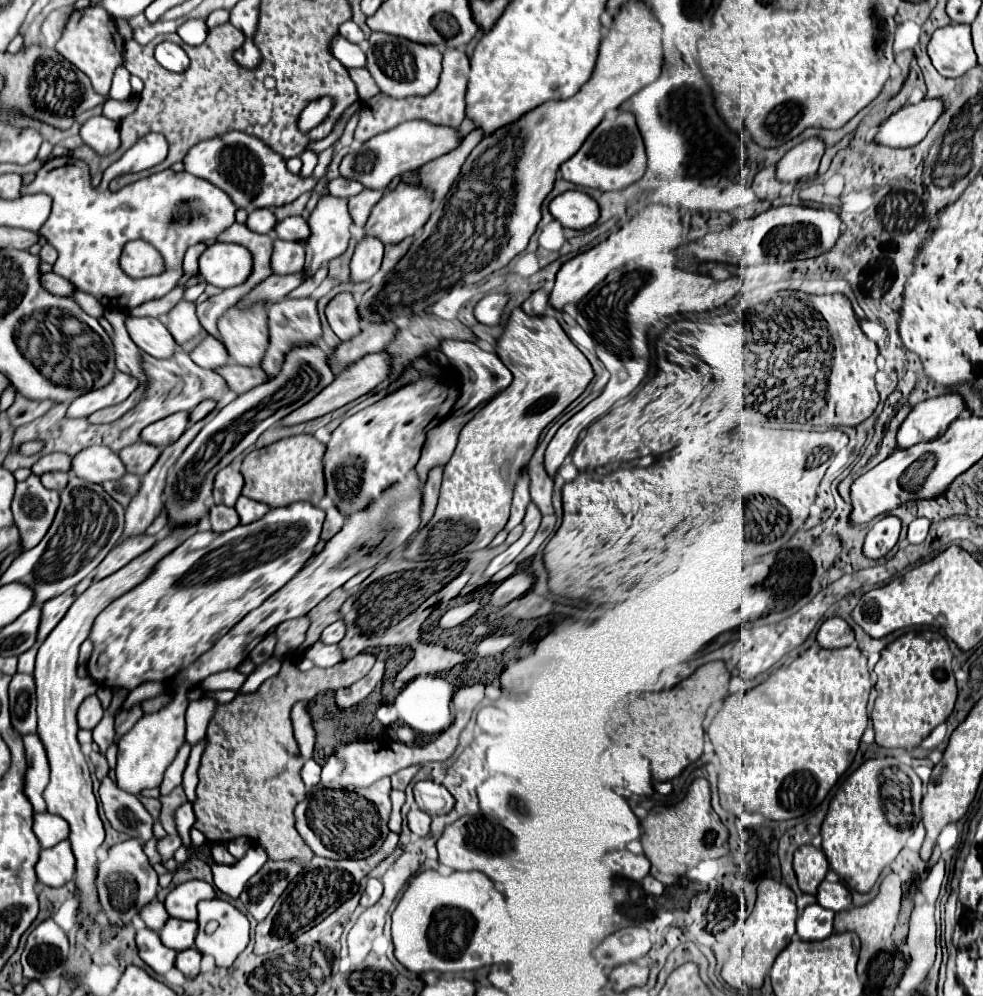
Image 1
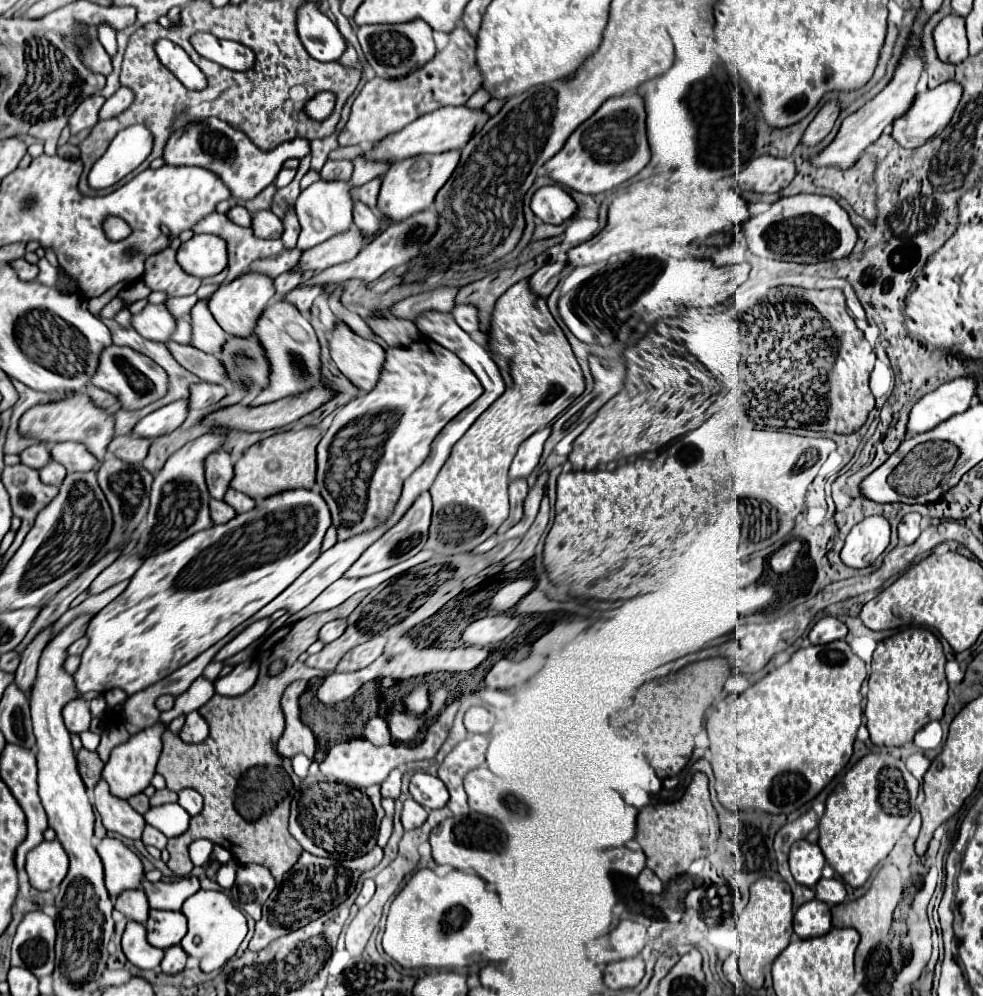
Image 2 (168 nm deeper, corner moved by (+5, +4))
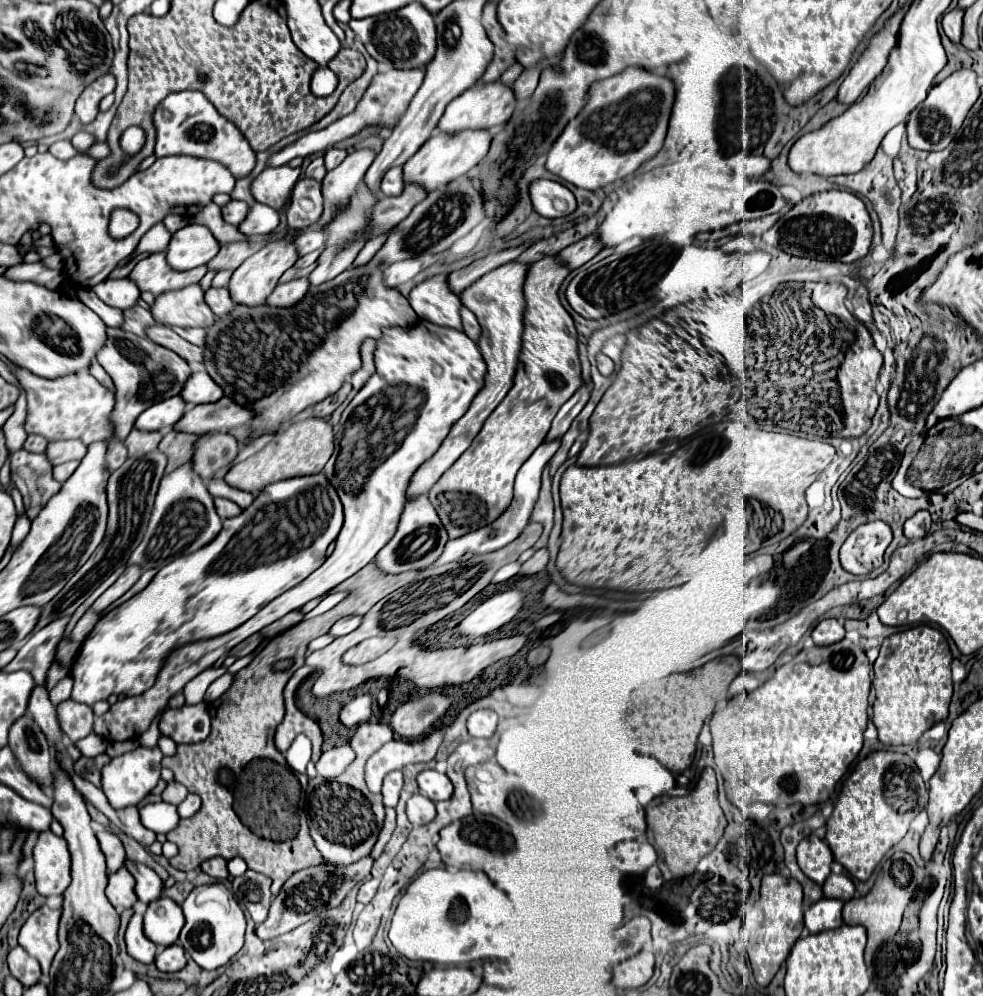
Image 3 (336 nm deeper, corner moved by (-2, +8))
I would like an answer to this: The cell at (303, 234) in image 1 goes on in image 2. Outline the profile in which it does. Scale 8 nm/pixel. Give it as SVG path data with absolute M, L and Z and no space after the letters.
M262 210L252 216L252 232L256 238L280 238L282 236L282 220L272 210Z

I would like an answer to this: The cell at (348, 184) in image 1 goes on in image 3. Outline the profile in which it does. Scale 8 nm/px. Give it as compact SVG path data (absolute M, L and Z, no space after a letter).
M329 148L325 154L325 168L333 170L335 166L339 166L339 162L343 162L343 158L347 156L347 150L337 150L337 148Z

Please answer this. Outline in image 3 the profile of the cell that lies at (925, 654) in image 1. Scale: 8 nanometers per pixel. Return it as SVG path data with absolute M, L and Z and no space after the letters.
M919 624L885 638L879 658L873 664L873 686L877 696L871 718L883 744L915 744L925 730L947 718L953 696L951 660L949 644L937 628Z

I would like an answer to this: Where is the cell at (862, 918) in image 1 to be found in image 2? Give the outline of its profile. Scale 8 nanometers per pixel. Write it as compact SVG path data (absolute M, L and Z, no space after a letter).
M884 864L878 870L876 878L870 884L870 890L864 896L860 896L854 902L846 902L846 904L842 902L842 904L832 906L832 926L836 926L836 928L846 928L846 926L856 928L860 932L860 936L862 936L860 946L856 950L856 964L858 964L858 968L864 964L868 952L872 948L876 948L888 936L890 924L892 924L892 912L894 912L896 904L902 898L902 890L904 890L904 886L902 886L898 868L894 864Z

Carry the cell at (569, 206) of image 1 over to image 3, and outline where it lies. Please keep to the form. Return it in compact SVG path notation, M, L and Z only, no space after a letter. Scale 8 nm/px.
M535 180L529 186L535 212L545 218L561 218L577 210L577 200L569 188L553 180Z

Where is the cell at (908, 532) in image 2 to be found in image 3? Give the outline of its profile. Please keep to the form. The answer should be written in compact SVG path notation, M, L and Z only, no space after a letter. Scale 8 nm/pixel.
M919 510L915 516L911 516L905 526L903 526L903 532L909 540L917 540L917 538L923 538L931 528L931 514L927 510Z

